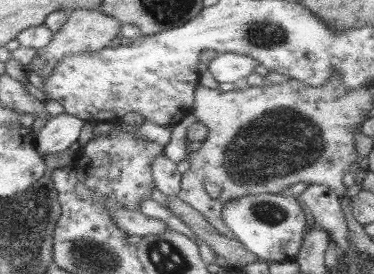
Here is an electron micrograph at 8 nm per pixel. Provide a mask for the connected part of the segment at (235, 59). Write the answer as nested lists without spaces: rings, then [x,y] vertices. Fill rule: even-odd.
[[[219,53],[209,70],[221,83],[238,83],[256,73],[260,64],[261,61],[244,53]]]

